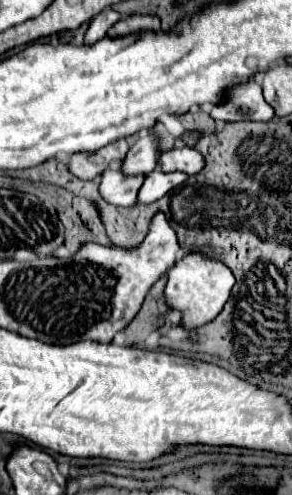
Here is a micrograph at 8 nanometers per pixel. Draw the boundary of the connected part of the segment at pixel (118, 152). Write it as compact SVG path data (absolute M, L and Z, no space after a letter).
M125 138L115 140L113 144L107 144L105 148L99 148L97 152L77 152L69 158L67 168L73 176L81 178L81 180L93 180L97 178L113 158L123 160L125 152L127 152L127 142Z

